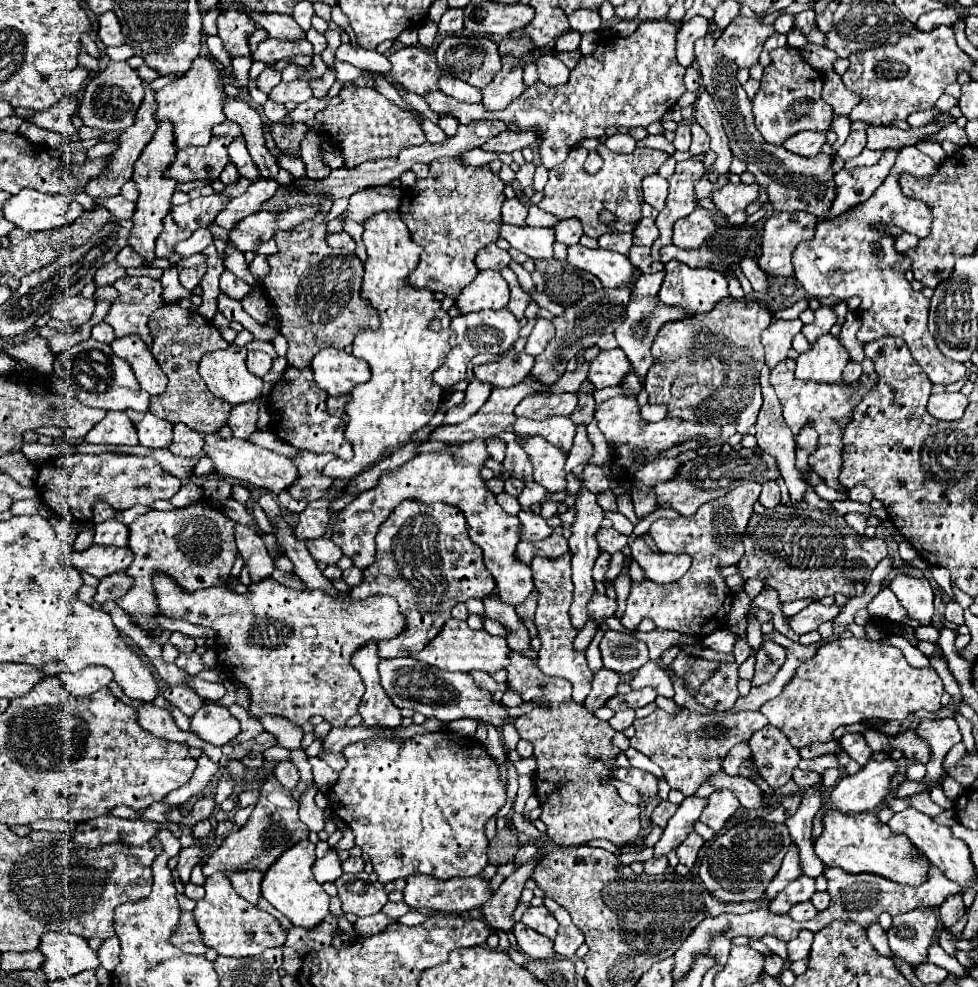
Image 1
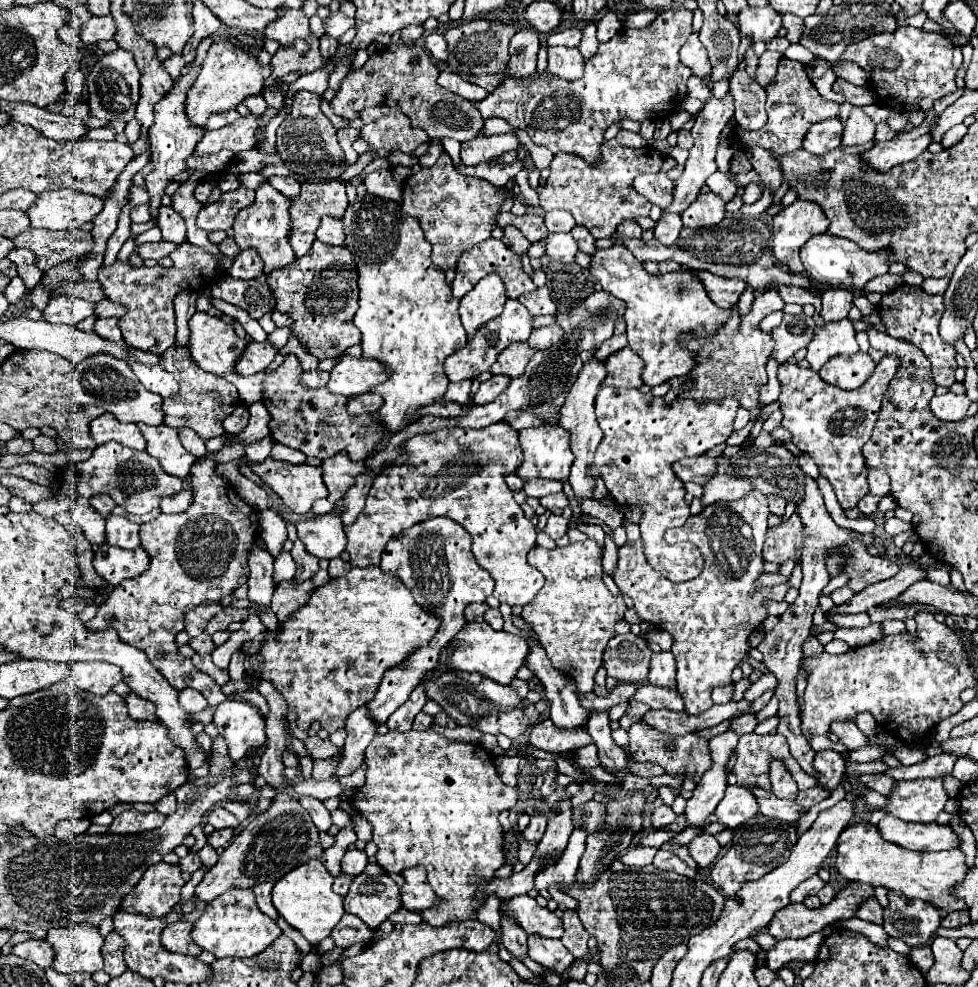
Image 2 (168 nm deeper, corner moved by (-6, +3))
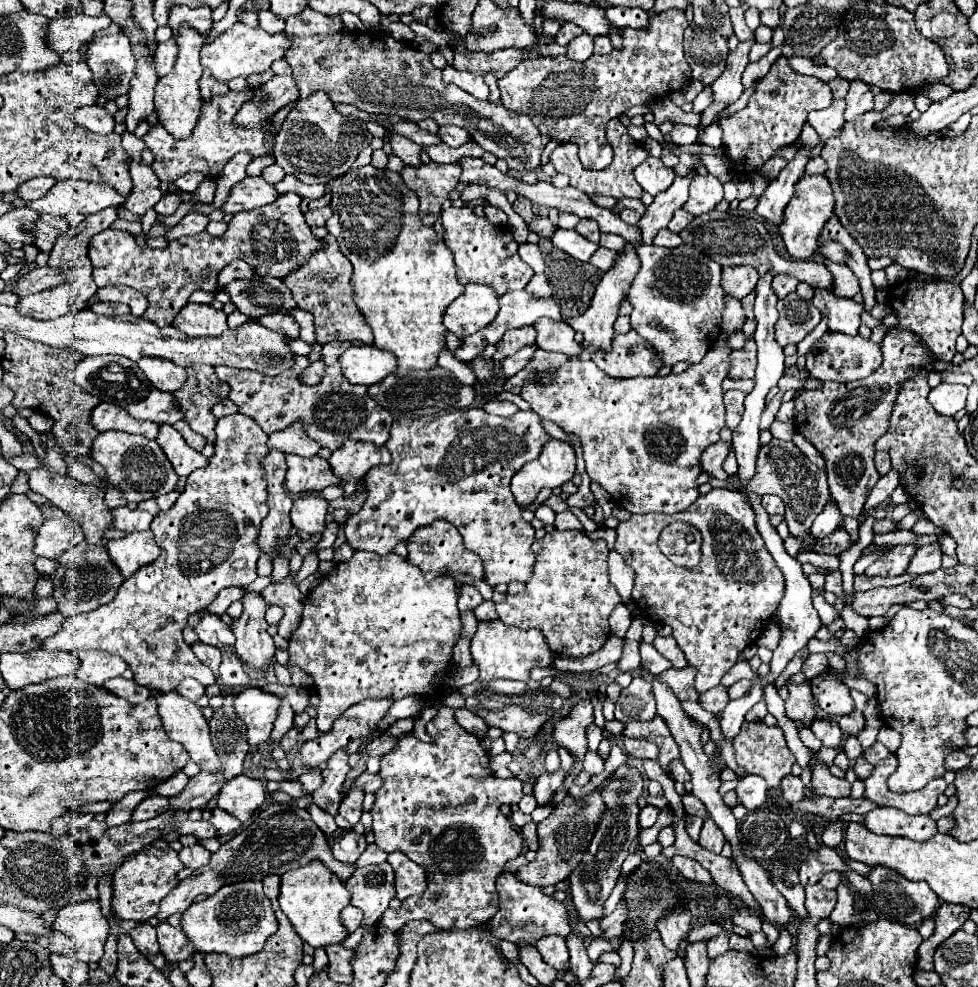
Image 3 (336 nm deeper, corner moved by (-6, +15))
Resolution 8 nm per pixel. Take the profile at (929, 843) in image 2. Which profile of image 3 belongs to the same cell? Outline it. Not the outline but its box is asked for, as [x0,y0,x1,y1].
[864,808,938,840]

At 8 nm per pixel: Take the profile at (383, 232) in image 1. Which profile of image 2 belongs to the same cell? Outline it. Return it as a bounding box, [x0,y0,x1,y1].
[342,194,466,432]

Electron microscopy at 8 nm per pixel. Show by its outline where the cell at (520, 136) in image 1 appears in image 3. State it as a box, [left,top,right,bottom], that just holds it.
[438,126,472,148]

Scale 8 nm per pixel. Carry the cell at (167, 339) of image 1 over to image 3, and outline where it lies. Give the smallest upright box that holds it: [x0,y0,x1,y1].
[174,366,230,442]

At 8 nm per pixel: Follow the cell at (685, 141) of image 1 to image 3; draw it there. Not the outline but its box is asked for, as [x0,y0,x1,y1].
[670,124,698,146]

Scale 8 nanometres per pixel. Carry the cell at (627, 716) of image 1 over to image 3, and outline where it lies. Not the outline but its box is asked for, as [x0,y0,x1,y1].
[616,676,656,722]

